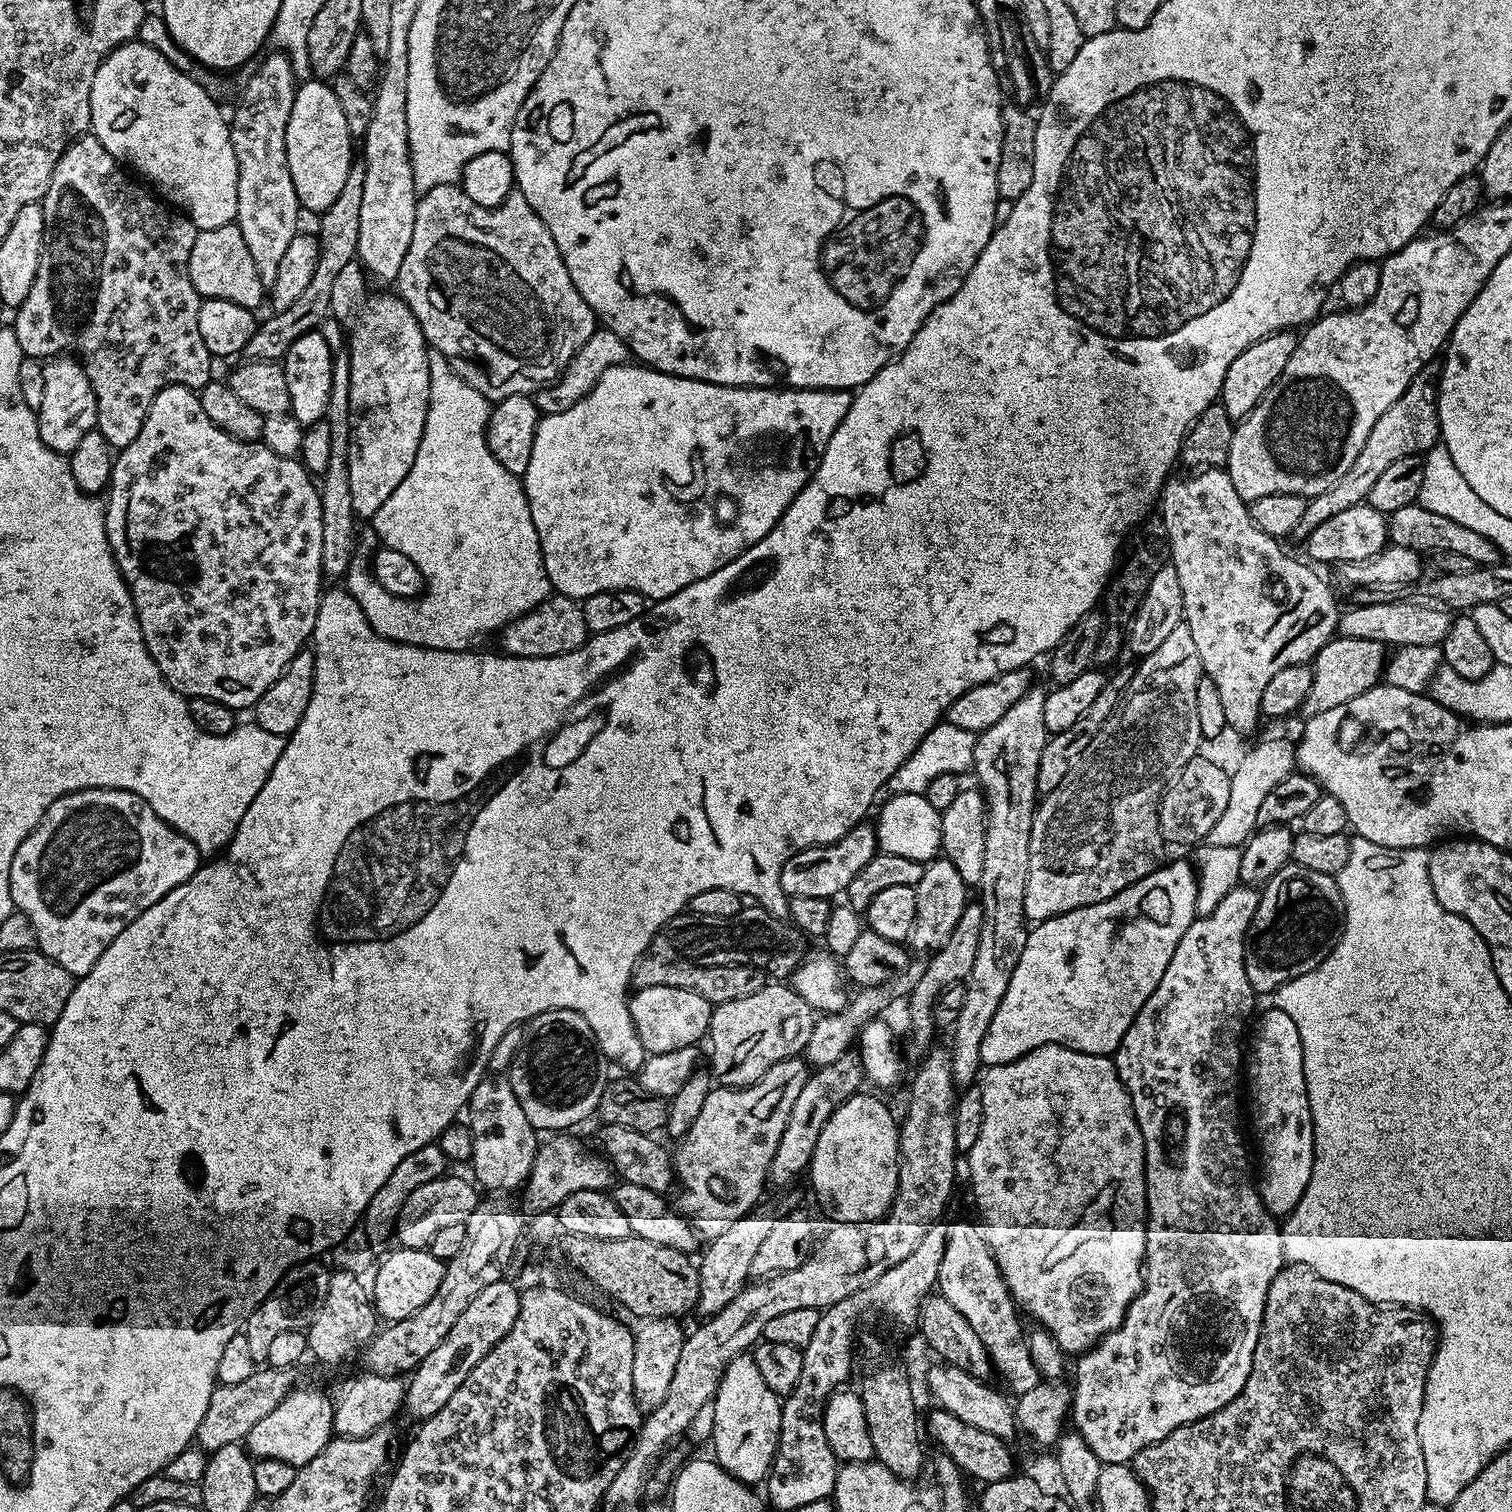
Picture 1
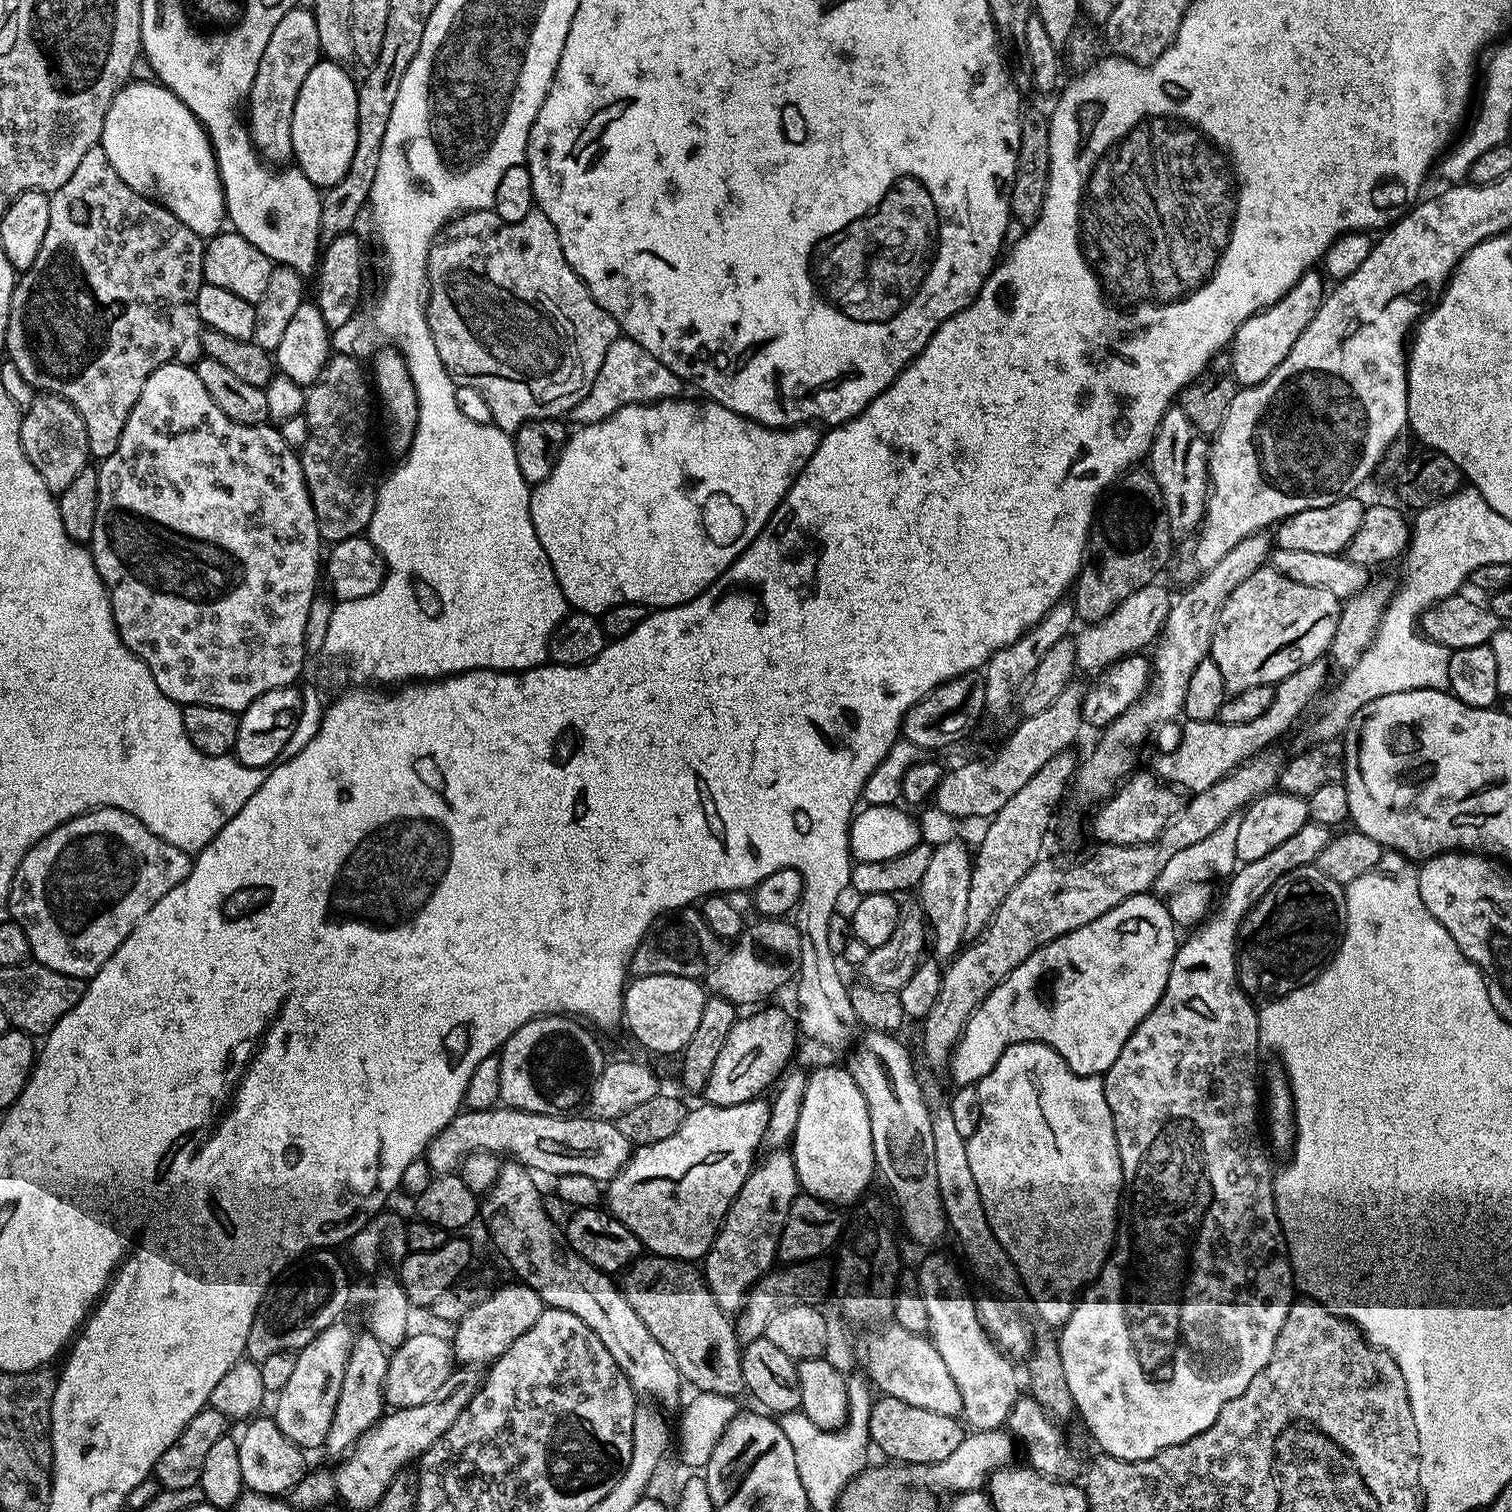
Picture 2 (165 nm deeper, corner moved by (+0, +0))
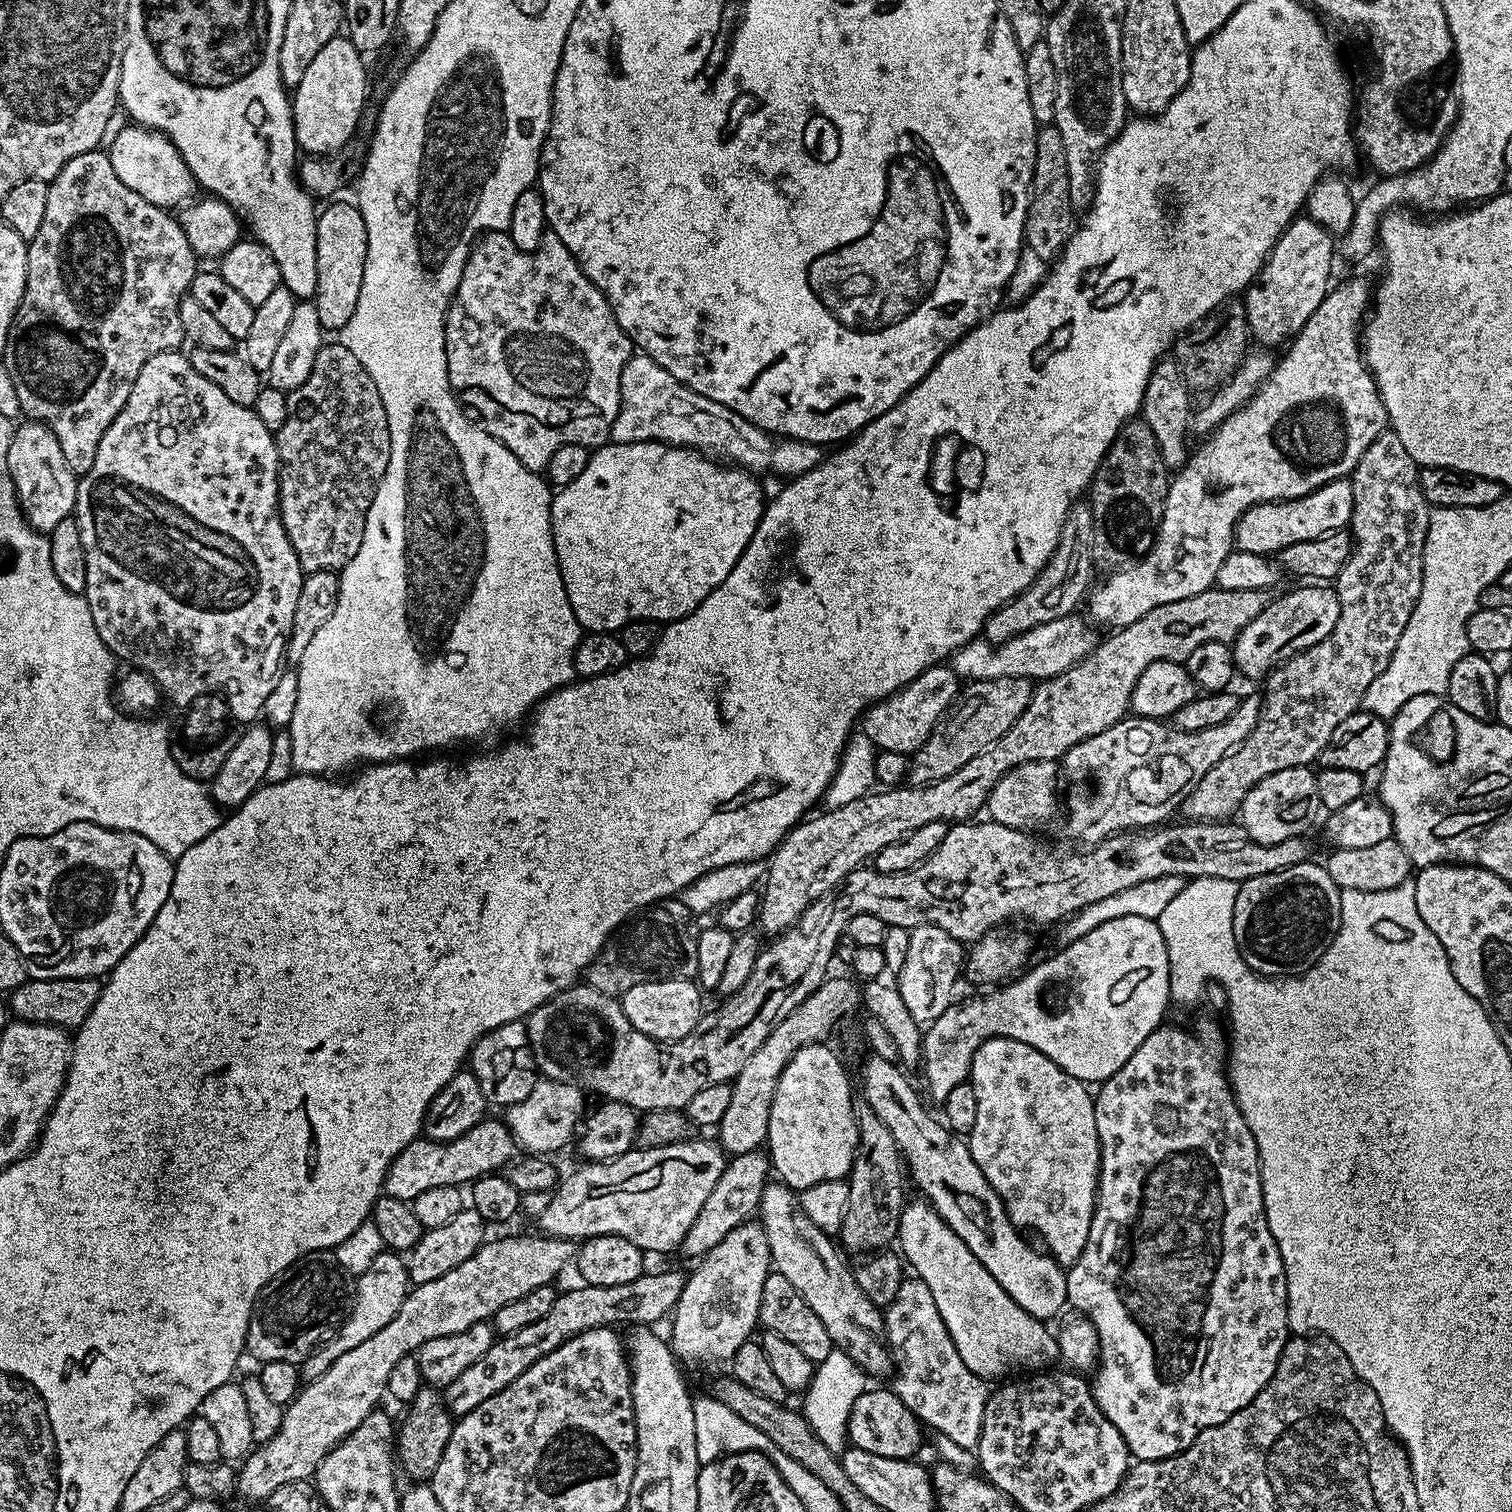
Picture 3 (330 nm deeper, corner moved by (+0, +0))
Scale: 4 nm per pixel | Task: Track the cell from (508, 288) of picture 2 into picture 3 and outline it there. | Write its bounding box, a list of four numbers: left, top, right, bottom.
[444,230,634,473]

